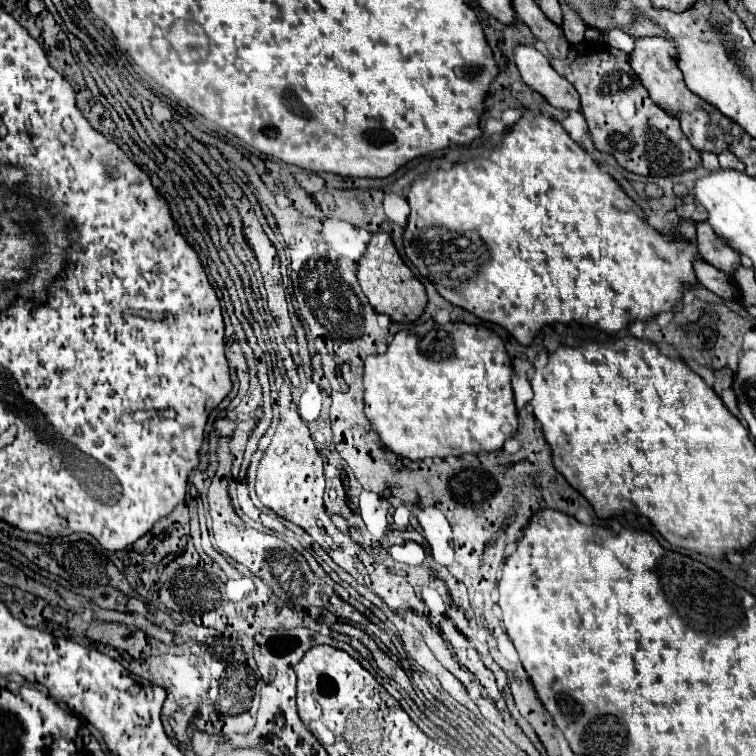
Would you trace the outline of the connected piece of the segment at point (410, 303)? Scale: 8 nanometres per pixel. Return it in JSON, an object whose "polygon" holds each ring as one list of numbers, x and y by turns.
{"polygon":[[381,232,381,234,373,234,365,254,361,256,361,260,357,262,357,280,361,284,363,294,367,296,369,304,373,306,375,312,379,314,387,314,393,322,415,322,421,312,427,306,427,294,423,284,413,276,413,272,405,266,405,262,401,260,393,240,389,234]]}

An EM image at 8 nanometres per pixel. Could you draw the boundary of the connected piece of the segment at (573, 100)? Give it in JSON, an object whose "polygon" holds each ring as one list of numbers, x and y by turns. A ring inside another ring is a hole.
{"polygon":[[517,46,513,50,513,58,523,82,537,90,551,106,561,110,579,110,577,90,551,68,547,56,533,46]]}

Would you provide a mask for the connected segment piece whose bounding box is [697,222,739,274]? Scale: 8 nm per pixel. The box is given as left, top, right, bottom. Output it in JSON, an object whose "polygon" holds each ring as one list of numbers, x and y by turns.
{"polygon":[[707,222,697,224,697,248,705,262,709,262,725,274,731,274,739,264,739,254,733,248,729,248,719,236,715,236]]}

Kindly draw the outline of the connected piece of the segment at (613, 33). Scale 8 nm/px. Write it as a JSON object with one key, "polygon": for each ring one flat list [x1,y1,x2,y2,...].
{"polygon":[[619,29,606,30,603,32,603,40,609,44,609,46,615,46,615,48,621,48,623,52,631,52,633,50,633,42,635,38,621,32]]}

